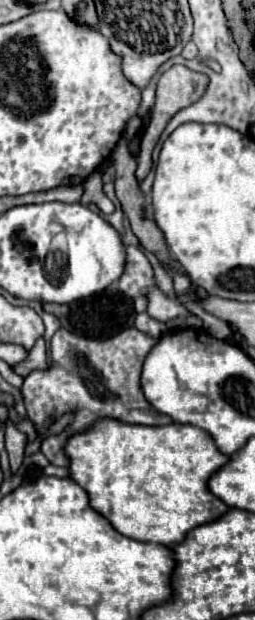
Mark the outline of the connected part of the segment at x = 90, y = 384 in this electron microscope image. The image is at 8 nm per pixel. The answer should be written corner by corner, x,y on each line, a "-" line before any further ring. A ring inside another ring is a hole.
59,328
51,338
51,366
47,370
33,370
25,376
21,386
23,402
27,408
29,420
35,424
37,434
41,436
41,452
55,466
69,466
69,456
65,454
65,442
79,432
87,432
97,420
113,418
127,424
145,424
145,426
163,426
173,420
157,412
141,390
141,368
149,350
159,340
139,332
137,328
127,328
107,340
91,340
77,336
65,328
-
71,412
73,422
55,436
43,436
47,428

